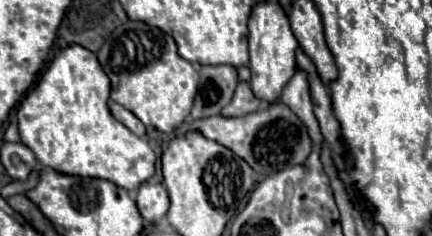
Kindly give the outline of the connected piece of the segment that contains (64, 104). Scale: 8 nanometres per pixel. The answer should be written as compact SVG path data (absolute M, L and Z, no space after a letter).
M77 43L67 45L55 55L55 59L39 79L35 89L21 101L17 111L19 135L21 135L21 143L27 145L43 165L65 175L107 179L131 191L137 189L155 173L155 151L151 149L147 139L137 137L111 115L107 105L109 91L111 91L111 81L101 69L95 53L91 53L89 49Z

